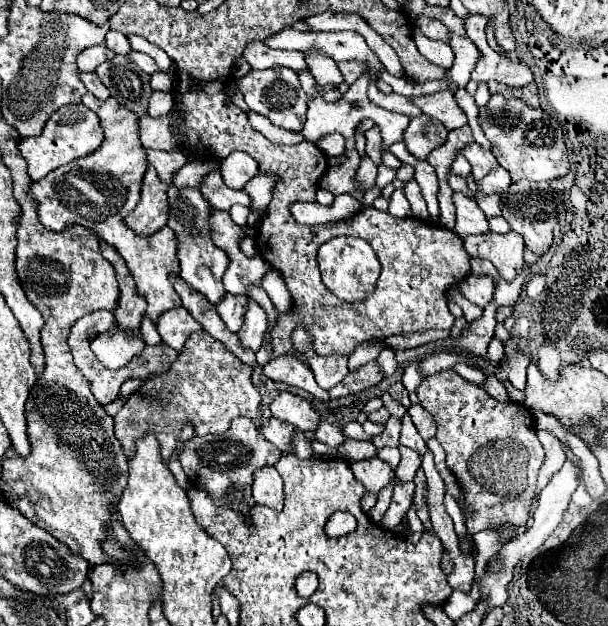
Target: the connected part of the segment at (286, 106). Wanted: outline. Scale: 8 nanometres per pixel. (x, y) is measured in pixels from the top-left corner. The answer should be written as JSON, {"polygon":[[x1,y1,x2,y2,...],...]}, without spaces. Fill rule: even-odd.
{"polygon":[[274,66,268,70,250,70,244,78,236,80,238,90,244,94,250,110,260,110,276,126,300,132,306,122,306,94,298,82,298,74,292,68]]}

